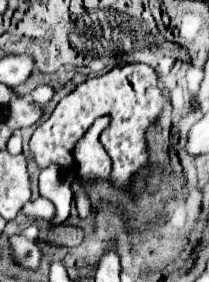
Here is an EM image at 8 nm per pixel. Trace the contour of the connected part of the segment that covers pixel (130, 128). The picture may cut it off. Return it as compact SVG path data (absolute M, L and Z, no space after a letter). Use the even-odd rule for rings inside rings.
M125 64L115 66L111 72L91 78L79 84L69 96L65 96L49 120L45 120L33 134L29 146L35 156L35 162L43 170L43 166L57 164L65 174L73 172L73 146L87 132L93 120L101 116L109 116L109 126L101 132L99 140L105 146L107 154L113 160L113 184L115 188L125 188L131 180L131 174L137 172L143 164L147 164L147 146L145 146L145 130L153 124L163 110L161 90L157 88L157 74L147 64Z

